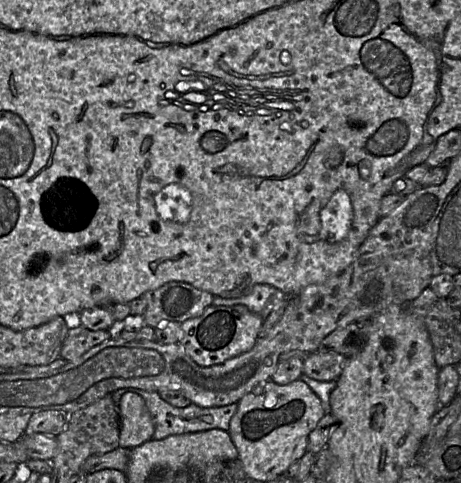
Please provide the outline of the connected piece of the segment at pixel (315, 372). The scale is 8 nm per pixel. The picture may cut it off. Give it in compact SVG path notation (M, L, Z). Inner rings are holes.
M315 353L303 358L303 374L317 381L336 381L345 366L345 358L337 353Z

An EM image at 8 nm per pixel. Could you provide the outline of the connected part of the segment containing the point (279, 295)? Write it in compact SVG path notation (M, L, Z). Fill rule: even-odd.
M256 284L251 291L237 298L214 296L213 306L243 305L251 312L266 319L273 309L288 296L281 290L266 284Z

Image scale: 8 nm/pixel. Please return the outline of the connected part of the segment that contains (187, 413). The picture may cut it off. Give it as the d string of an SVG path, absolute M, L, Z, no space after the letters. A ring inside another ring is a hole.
M121 388L112 392L111 396L116 406L118 405L122 395L127 392L138 394L144 399L154 423L155 431L153 434L153 439L155 440L162 440L170 435L195 433L211 429L221 429L228 431L230 420L237 410L236 403L226 406L207 408L200 407L194 403L190 403L183 408L175 407L164 401L159 396L157 391L145 391L138 388Z

